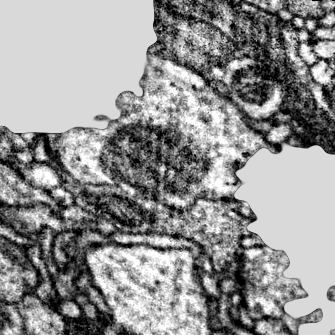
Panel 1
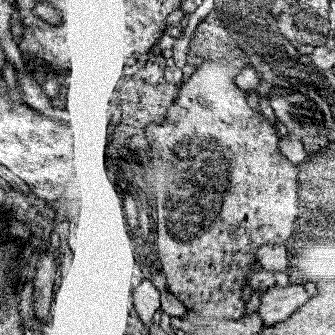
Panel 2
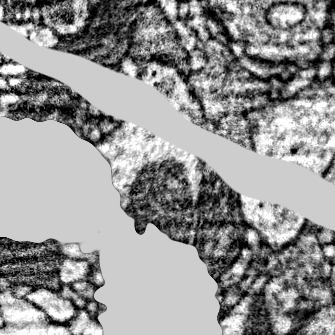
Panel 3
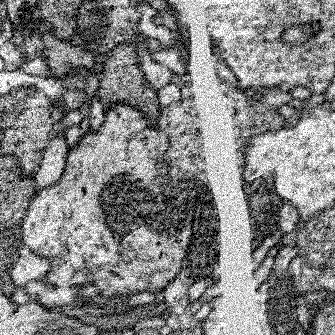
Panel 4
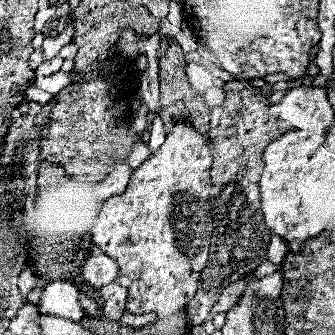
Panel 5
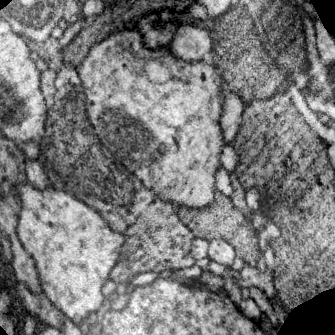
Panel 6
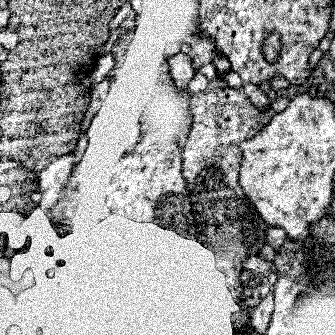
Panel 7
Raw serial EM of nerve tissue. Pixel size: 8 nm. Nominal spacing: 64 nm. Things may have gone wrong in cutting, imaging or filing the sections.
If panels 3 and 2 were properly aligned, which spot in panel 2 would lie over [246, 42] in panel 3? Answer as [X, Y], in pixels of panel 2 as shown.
[134, 52]

